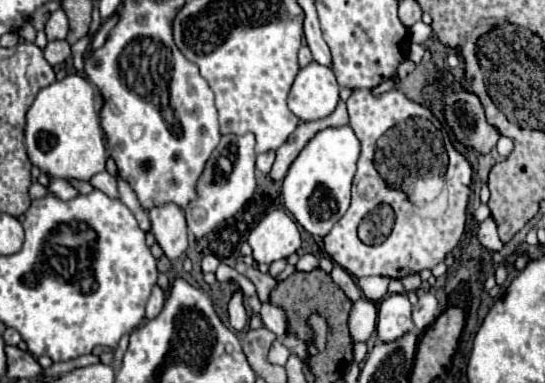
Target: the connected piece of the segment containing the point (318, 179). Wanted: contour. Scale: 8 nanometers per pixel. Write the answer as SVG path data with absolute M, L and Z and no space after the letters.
M350 125L326 127L306 143L306 147L290 165L282 185L282 201L310 235L324 237L332 225L348 211L350 185L356 173L358 155L360 141L356 139Z

